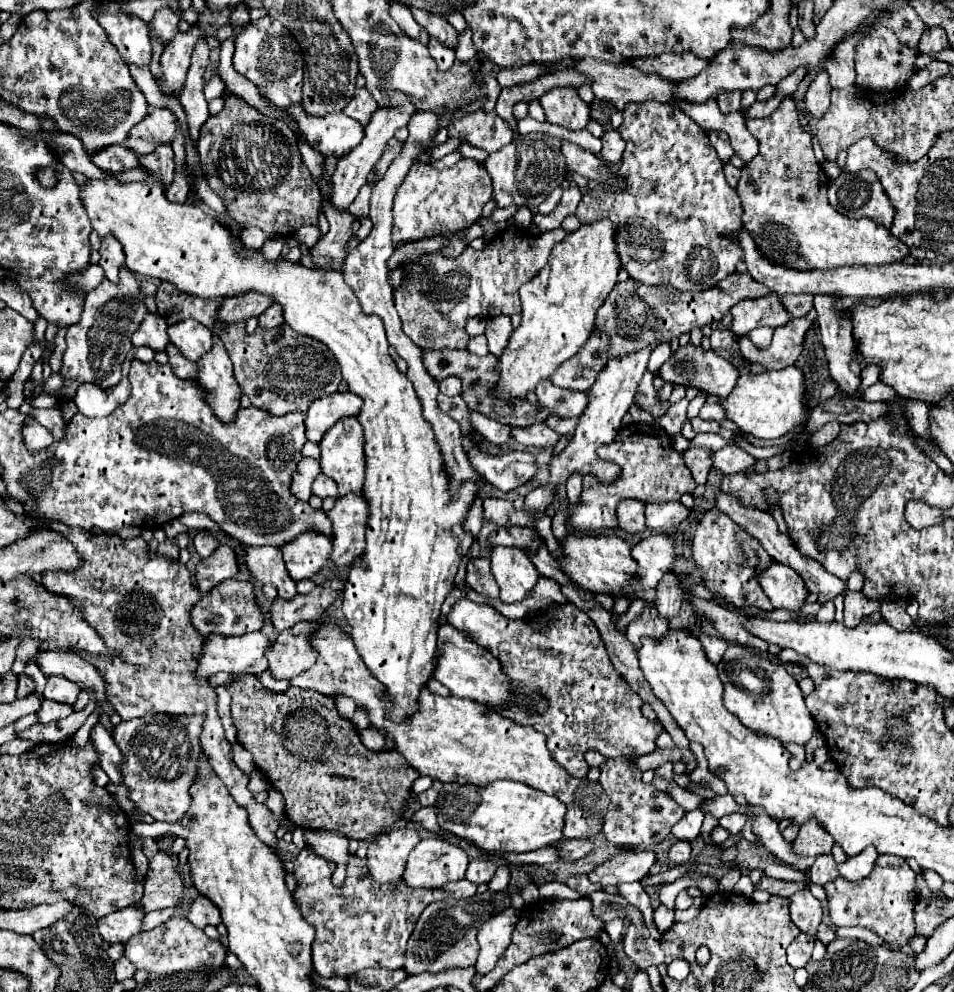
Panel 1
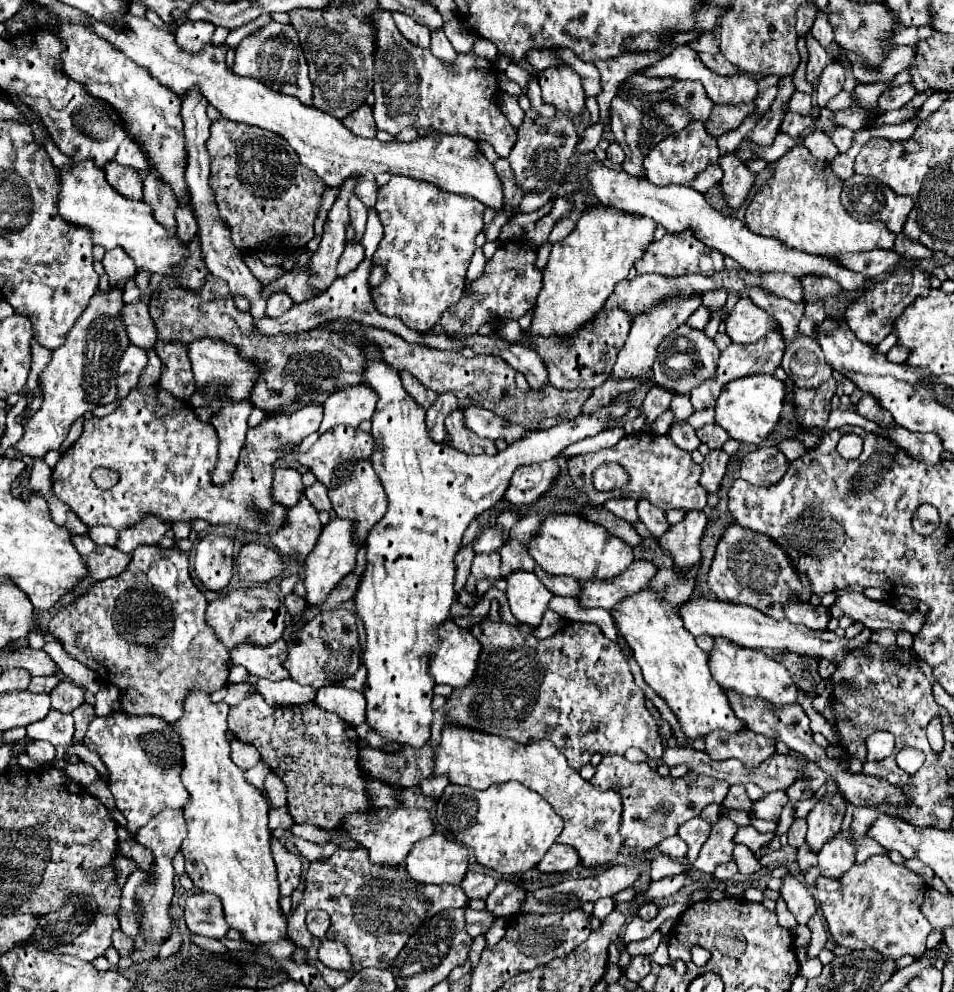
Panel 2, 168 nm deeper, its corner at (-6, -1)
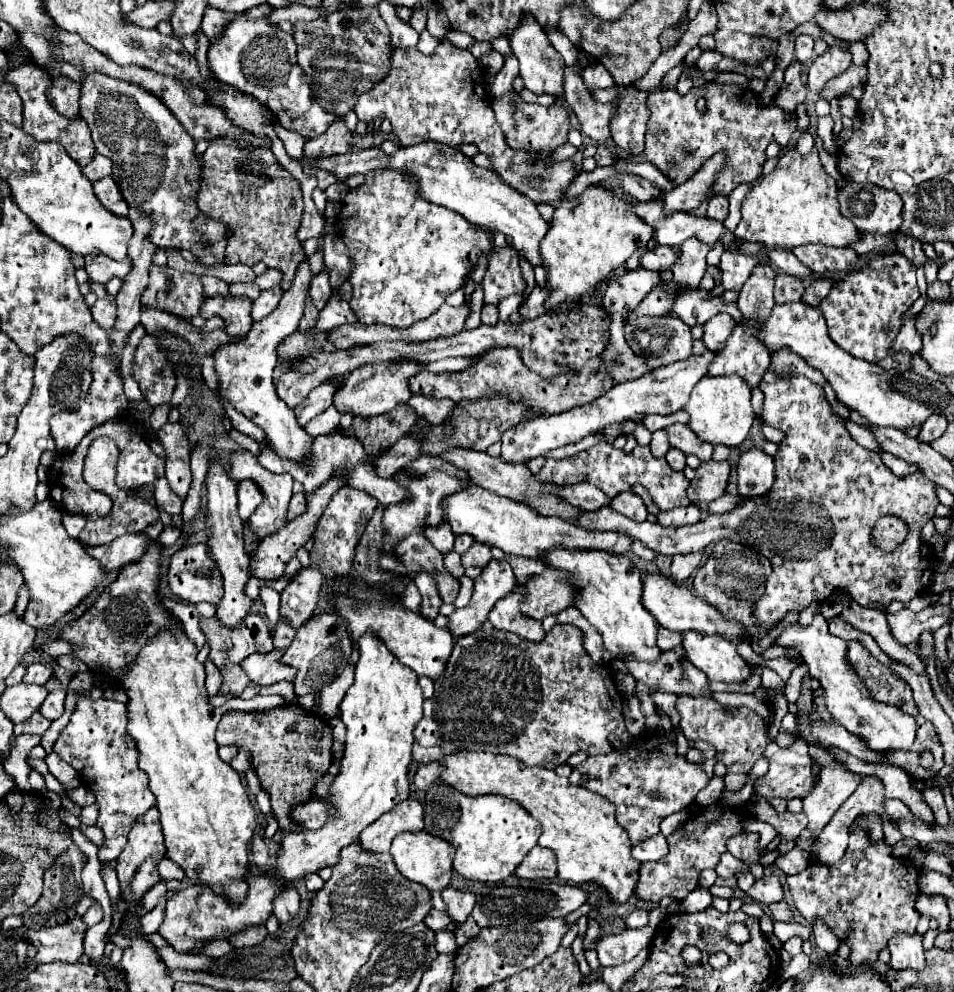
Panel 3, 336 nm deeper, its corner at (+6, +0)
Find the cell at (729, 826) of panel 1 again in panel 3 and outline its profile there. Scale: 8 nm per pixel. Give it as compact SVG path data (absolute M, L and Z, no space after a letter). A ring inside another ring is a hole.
M743 832L733 836L727 842L727 850L739 858L745 864L757 864L761 862L761 850L759 850L759 834L751 834L751 832Z

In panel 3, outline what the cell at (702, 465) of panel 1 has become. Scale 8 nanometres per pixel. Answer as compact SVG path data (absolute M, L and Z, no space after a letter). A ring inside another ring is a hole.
M705 462L697 468L695 478L691 480L691 486L687 490L687 496L693 504L709 504L711 500L717 500L727 490L729 480L729 464L727 462Z

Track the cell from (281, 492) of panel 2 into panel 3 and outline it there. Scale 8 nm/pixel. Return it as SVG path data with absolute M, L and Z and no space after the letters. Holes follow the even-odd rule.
M239 482L237 484L237 498L239 498L239 516L241 520L249 520L255 508L263 502L263 496L255 482Z

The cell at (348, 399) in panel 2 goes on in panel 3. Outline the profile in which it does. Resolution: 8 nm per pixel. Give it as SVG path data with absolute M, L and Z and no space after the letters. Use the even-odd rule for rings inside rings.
M445 358L437 362L413 362L413 360L403 360L403 362L389 362L389 364L371 364L357 368L349 374L347 384L337 390L333 406L345 414L351 412L353 416L379 416L389 410L393 410L397 404L407 402L413 394L409 390L409 378L419 374L421 370L429 370L433 374L443 374L443 372L461 372L473 366L477 358Z

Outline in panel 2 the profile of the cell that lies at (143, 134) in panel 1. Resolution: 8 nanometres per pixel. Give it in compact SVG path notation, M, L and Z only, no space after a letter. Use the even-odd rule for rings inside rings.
M129 135L117 155L115 155L115 161L121 163L121 165L127 165L127 167L133 167L137 171L147 171L149 169L149 155L143 153L143 147L141 143L137 143L137 139L133 139L133 135Z

